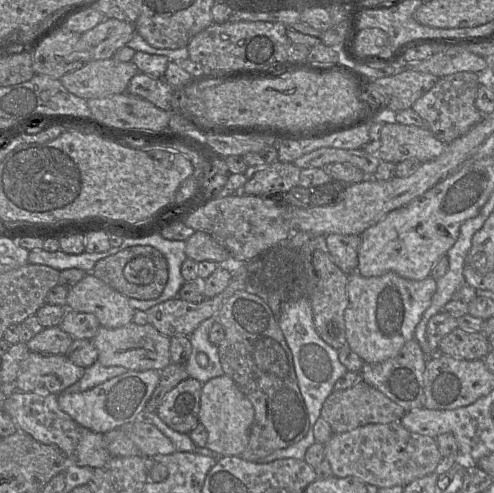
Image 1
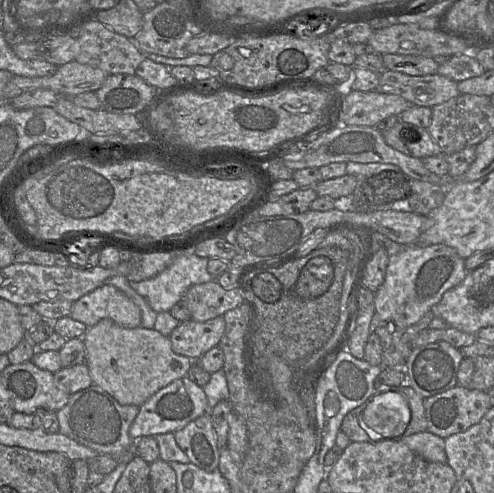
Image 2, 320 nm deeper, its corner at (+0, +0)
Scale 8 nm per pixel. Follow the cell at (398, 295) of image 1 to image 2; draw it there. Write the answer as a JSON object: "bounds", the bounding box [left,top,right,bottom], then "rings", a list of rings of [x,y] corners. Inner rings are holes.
{"bounds":[373,244,468,328],"rings":[[[435,244],[429,246],[418,246],[418,245],[403,246],[399,252],[390,256],[384,282],[378,288],[378,290],[374,292],[375,315],[373,317],[373,327],[375,322],[392,322],[393,326],[396,328],[408,327],[418,322],[427,311],[429,311],[433,306],[435,306],[441,300],[443,294],[446,291],[456,287],[465,279],[467,272],[468,271],[465,268],[465,259],[461,258],[454,248],[451,248],[445,244]]]}

